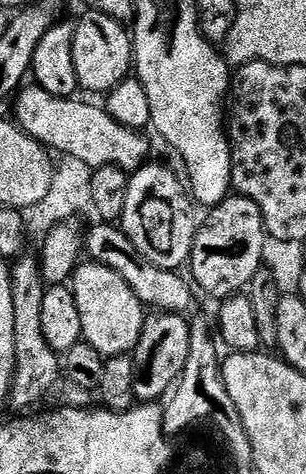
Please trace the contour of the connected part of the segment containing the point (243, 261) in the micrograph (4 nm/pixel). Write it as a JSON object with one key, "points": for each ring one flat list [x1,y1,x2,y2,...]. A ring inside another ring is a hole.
{"points":[[234,193,220,205,209,208,206,220,201,220,194,233,188,271,194,274,197,290,225,301,231,295,245,292,252,277,263,268,263,249,267,234,260,207,243,195],[202,290,202,291,201,291]]}

